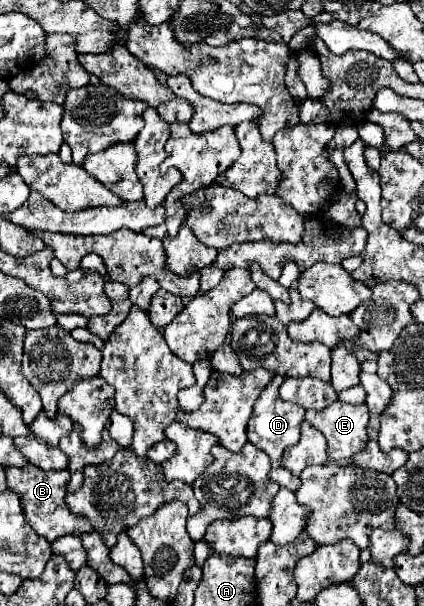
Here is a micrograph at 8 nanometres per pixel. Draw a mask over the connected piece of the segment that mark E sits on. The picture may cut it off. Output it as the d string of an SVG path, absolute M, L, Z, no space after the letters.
M333 402L321 412L309 410L305 420L327 438L331 460L351 460L367 446L369 410L365 404Z

